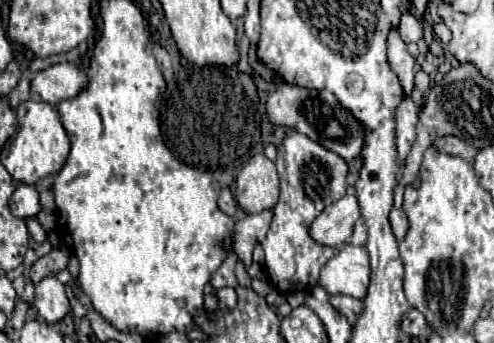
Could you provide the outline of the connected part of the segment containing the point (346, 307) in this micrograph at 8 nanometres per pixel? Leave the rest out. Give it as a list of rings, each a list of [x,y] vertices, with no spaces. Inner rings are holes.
[[[331,296],[331,304],[333,304],[341,314],[347,316],[347,320],[349,320],[351,326],[357,324],[357,320],[359,320],[359,316],[361,316],[361,312],[363,312],[363,302],[357,300],[357,298],[351,298],[351,296]]]

